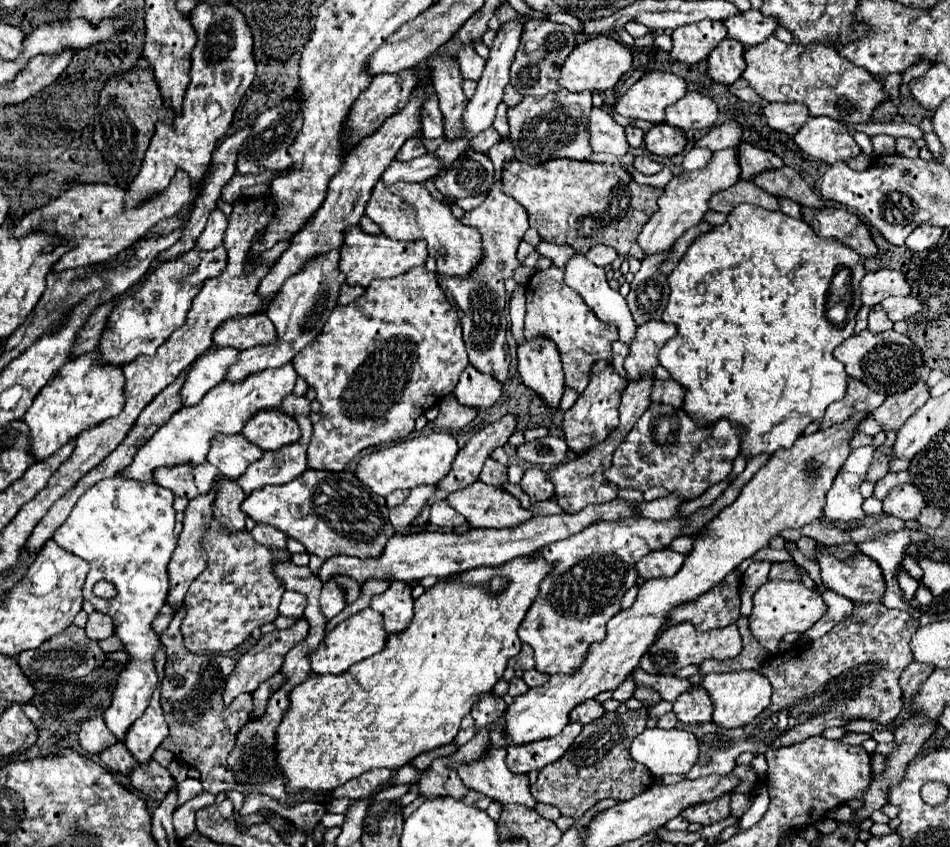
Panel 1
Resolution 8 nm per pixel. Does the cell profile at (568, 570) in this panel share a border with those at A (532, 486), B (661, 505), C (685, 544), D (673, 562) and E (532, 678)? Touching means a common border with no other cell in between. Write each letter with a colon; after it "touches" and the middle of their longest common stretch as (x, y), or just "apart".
A: apart
B: touches (655, 519)
C: touches (675, 539)
D: touches (644, 556)
E: touches (541, 671)

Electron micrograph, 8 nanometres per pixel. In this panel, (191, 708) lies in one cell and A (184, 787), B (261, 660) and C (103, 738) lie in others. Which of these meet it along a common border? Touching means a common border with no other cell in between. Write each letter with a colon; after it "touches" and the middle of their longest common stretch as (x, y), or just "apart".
A: touches (201, 784)
B: touches (224, 689)
C: apart

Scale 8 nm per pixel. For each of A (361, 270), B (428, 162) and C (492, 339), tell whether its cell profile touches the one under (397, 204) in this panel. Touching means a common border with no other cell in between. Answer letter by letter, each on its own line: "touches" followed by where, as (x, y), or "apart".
A: touches (408, 241)
B: touches (400, 182)
C: touches (482, 251)

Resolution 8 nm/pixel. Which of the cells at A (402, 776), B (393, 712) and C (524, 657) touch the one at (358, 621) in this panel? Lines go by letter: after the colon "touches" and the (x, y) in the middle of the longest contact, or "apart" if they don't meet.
A: apart
B: touches (354, 663)
C: apart

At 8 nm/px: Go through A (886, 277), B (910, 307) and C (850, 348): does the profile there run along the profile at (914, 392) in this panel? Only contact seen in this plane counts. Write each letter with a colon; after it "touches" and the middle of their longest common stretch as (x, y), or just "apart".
A: apart
B: apart
C: touches (906, 388)

